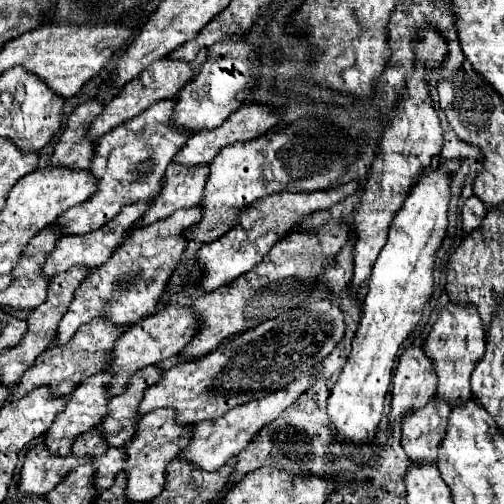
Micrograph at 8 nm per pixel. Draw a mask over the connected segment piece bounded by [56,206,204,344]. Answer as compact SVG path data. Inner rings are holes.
M200 206L178 210L164 220L132 232L130 238L118 248L118 252L114 252L114 256L106 264L96 268L90 278L78 288L68 312L60 322L56 344L68 342L76 334L76 330L94 316L108 316L116 324L130 324L154 314L158 310L160 294L164 294L166 290L166 280L172 276L182 252L186 250L188 240L184 238L184 232L196 226L202 220L202 214L204 210Z

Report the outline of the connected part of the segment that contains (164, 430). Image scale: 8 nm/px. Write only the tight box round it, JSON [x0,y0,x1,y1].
[124,408,192,502]

